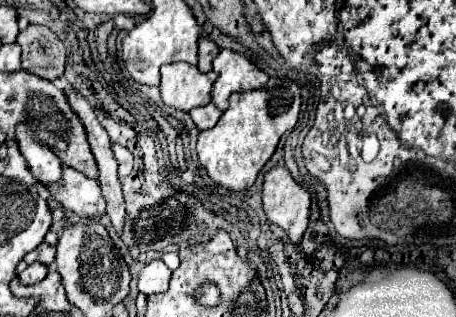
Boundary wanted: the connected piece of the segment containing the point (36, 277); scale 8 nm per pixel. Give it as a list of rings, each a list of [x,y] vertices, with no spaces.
[[[34,262],[34,264],[30,264],[22,274],[18,274],[18,278],[20,278],[20,282],[22,282],[24,286],[32,286],[32,284],[44,280],[44,278],[46,278],[46,272],[48,272],[48,268],[46,268],[44,264]]]

